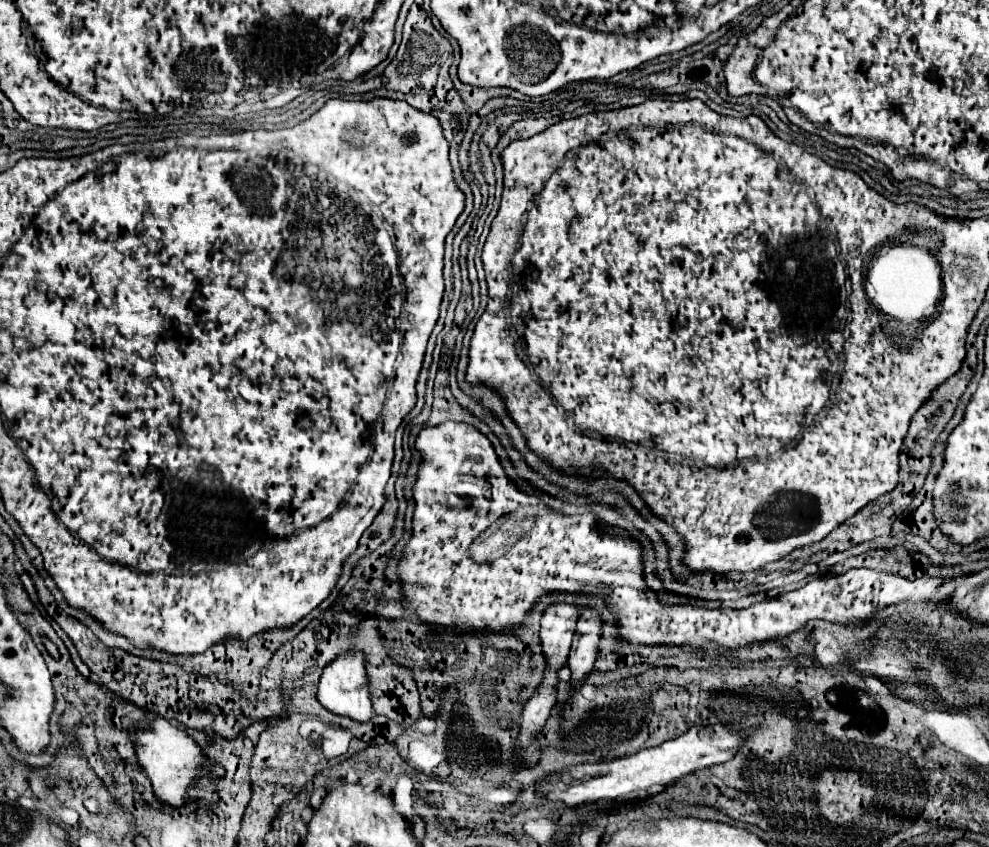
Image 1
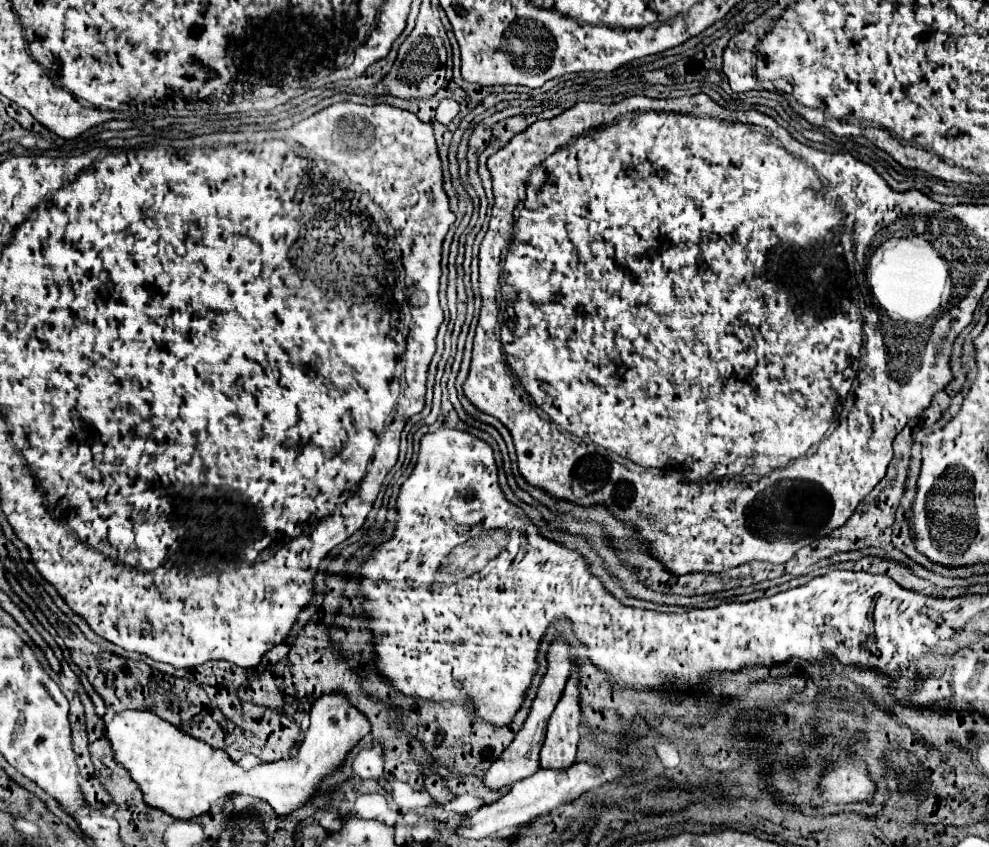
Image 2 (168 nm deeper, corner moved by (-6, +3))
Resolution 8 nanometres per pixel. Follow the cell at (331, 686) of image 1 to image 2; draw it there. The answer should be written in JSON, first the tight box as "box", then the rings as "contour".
{"box":[104,691,370,819],"contour":[[[336,691],[336,695],[322,695],[320,699],[316,699],[312,703],[310,727],[306,729],[304,741],[302,741],[296,757],[274,761],[274,763],[260,763],[258,767],[254,767],[250,771],[244,771],[242,767],[238,767],[232,759],[228,759],[228,755],[224,755],[224,751],[216,751],[216,749],[208,747],[208,743],[204,743],[200,739],[192,739],[192,735],[188,735],[180,727],[152,715],[152,711],[136,711],[134,709],[134,711],[118,713],[118,715],[114,715],[112,721],[106,723],[104,735],[112,743],[116,761],[122,763],[130,771],[130,775],[136,783],[140,783],[144,801],[148,805],[162,809],[176,819],[194,819],[194,817],[208,813],[208,809],[212,807],[214,801],[234,797],[234,795],[248,795],[254,799],[262,799],[262,801],[270,803],[278,815],[290,815],[296,807],[304,805],[314,795],[318,783],[322,781],[324,775],[330,773],[330,769],[336,769],[338,765],[342,765],[348,751],[368,731],[370,731],[368,717],[364,717],[364,713],[358,711],[352,703],[348,703],[348,699],[344,699],[344,695],[340,695],[340,691]]]}

